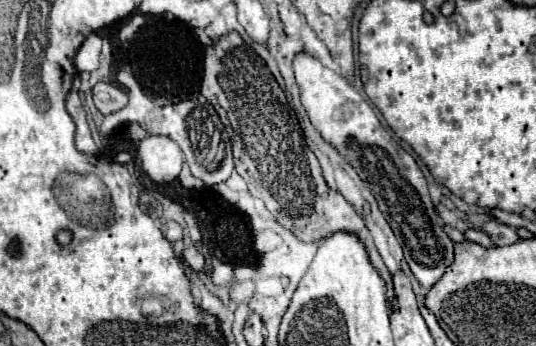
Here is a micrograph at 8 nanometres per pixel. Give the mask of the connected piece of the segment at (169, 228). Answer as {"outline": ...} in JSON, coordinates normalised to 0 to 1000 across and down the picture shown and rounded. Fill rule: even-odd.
{"outline":[[[313,639],[313,645],[306,645],[299,662],[302,662],[306,685],[317,691],[317,697],[332,697],[332,691],[340,685],[340,656],[336,656],[328,639]]]}

